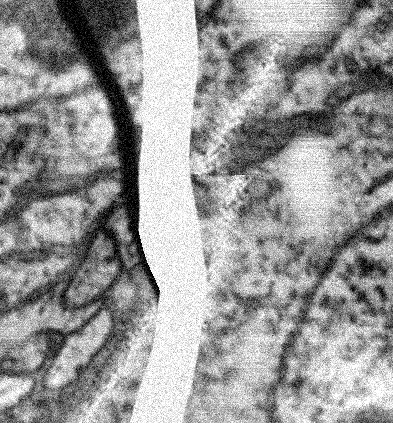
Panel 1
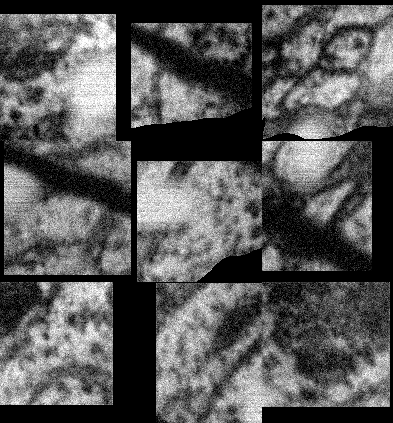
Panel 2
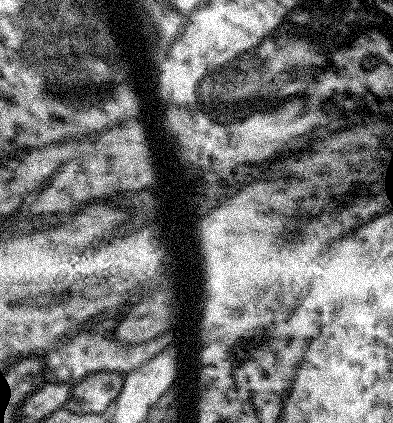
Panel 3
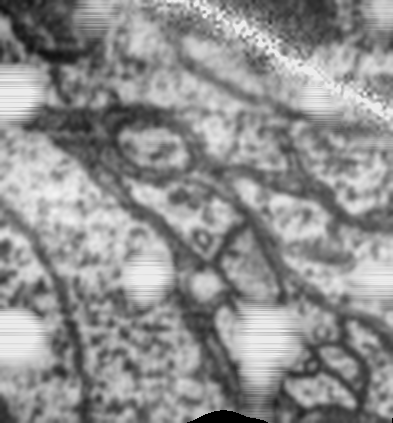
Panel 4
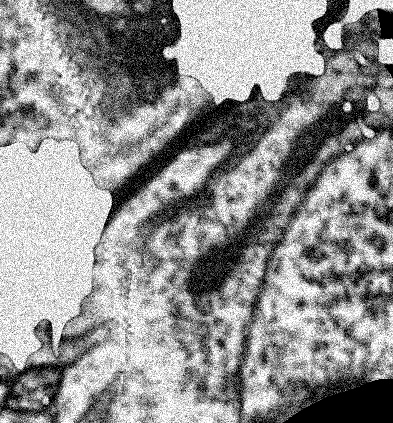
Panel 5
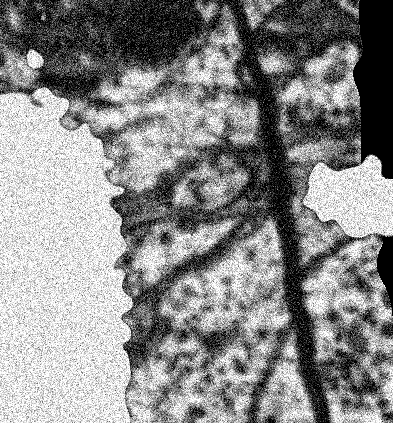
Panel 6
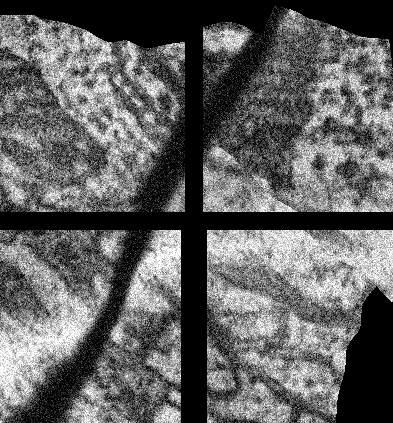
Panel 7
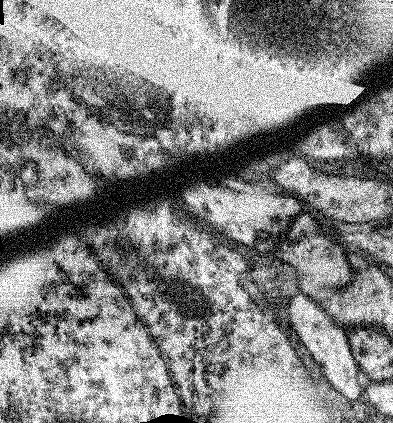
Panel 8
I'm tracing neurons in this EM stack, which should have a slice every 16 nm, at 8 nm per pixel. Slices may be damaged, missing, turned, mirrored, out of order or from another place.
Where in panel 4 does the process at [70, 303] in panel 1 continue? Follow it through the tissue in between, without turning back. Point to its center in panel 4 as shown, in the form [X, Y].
[245, 267]

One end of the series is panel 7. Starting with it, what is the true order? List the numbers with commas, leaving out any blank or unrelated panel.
7, 5, 8, 2, 3, 6, 1, 4

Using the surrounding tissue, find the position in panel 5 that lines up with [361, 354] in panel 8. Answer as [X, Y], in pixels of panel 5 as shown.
[49, 388]

